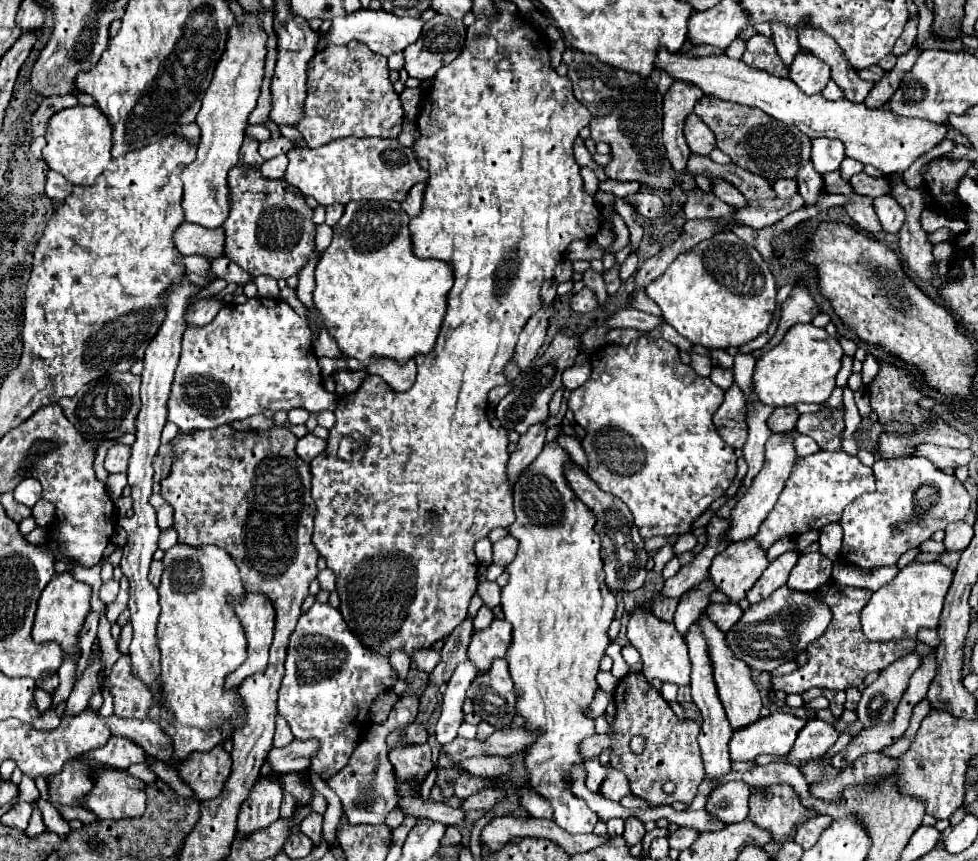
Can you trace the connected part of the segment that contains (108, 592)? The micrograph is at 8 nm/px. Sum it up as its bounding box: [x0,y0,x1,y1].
[100,580,118,604]

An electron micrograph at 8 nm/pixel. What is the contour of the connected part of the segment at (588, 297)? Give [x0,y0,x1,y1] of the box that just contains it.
[570,288,598,312]

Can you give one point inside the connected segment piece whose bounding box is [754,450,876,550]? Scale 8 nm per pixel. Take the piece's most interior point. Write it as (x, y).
(823, 484)

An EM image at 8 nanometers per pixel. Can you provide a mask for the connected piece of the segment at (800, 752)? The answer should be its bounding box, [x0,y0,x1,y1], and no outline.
[754,720,838,766]

